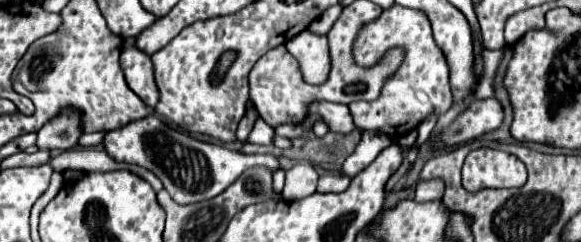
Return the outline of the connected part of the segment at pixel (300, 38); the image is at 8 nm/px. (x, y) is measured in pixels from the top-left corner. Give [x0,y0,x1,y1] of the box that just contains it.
[285,31,331,85]

